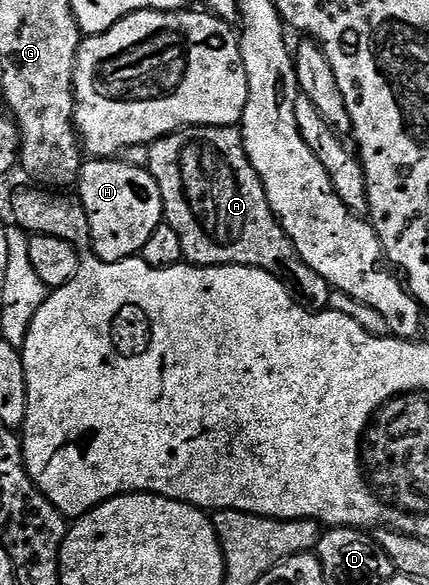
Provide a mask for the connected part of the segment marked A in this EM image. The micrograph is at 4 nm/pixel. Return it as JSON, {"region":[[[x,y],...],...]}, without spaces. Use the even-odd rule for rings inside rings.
{"region":[[[198,125],[179,129],[169,137],[152,142],[148,154],[150,163],[147,170],[154,183],[158,183],[158,191],[162,191],[164,221],[178,231],[187,264],[249,265],[251,269],[261,269],[279,279],[303,309],[318,313],[329,308],[333,288],[326,279],[322,279],[322,275],[318,275],[318,271],[311,269],[300,258],[300,252],[281,227],[266,199],[262,179],[246,155],[244,134],[239,128],[231,125]]]}

